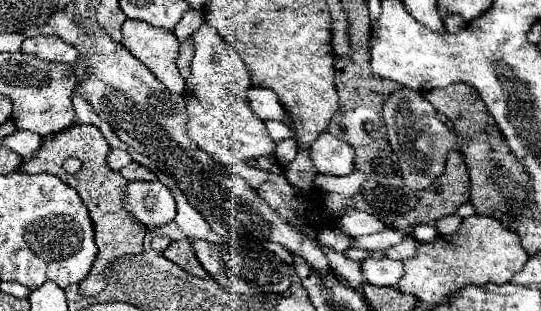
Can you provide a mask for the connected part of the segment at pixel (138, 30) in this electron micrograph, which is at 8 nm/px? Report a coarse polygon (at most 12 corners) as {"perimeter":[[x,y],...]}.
{"perimeter":[[126,19],[122,44],[174,93],[178,39],[172,31]]}

